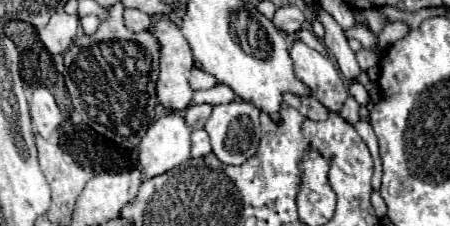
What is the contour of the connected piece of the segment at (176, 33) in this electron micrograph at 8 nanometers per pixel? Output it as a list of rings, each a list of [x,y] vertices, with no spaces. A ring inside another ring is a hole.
[[[161,16],[155,18],[153,24],[147,28],[149,34],[155,34],[155,40],[159,42],[159,82],[157,82],[157,100],[163,108],[167,108],[169,112],[177,112],[177,110],[185,110],[189,106],[189,100],[193,96],[193,90],[189,88],[189,72],[193,68],[193,50],[189,46],[189,42],[185,40],[185,36],[181,34],[179,26],[169,18],[169,16]]]

